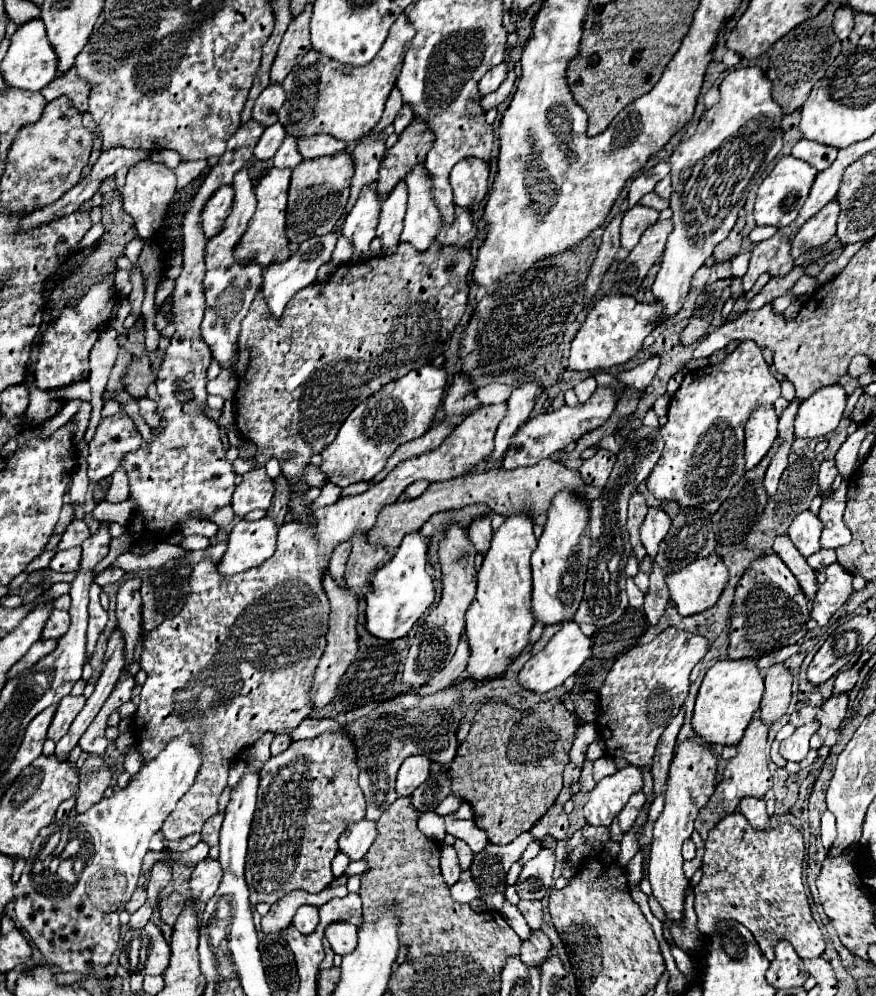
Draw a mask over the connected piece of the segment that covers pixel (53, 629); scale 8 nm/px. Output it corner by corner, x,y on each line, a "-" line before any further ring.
54,610
50,620
46,622
44,630
42,630
42,640
48,640
48,638
60,638
62,634
66,634
66,628
70,624
70,616
66,610

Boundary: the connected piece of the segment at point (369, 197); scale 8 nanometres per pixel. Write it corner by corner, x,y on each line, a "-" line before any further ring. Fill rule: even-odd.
372,184
362,190
362,196
358,198
352,212
346,216
346,222
340,230
354,246
352,262
364,262
374,256
370,252
370,242
376,238
378,212
380,212
380,200

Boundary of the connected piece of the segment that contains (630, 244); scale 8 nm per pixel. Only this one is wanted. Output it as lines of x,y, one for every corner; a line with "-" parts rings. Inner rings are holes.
636,204
634,208
626,210
624,220
622,220
622,236
620,236
622,248
630,252
638,244
642,232
658,220
658,214
660,214
658,210
642,206
642,204

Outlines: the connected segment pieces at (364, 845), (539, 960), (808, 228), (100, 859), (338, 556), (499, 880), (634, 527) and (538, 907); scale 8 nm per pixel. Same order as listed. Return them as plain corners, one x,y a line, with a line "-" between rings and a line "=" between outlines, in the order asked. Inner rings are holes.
360,820
358,824
350,824
346,828
346,834
338,838
340,852
350,856
350,860
362,860
368,848
372,846
376,838
376,822
370,820
=
538,930
538,932
532,932
530,940
522,942
522,954
520,954
520,958
522,958
522,962
526,966
540,968
552,956
550,948
552,948
552,944
550,944
548,936
542,930
=
832,200
826,204
808,224
804,224
792,242
792,256
798,258
814,248
824,246
832,236
838,220
838,204
=
186,732
170,740
154,760
144,764
140,772
132,776
126,788
114,792
110,798
102,798
84,814
74,814
64,822
56,820
50,826
42,828
42,832
32,844
30,860
26,860
24,874
14,886
14,912
22,930
40,948
48,964
58,966
62,972
80,972
94,976
100,976
104,972
120,940
120,912
106,912
102,908
124,908
124,904
132,898
142,870
142,860
150,850
152,836
162,828
164,820
176,808
178,800
186,794
186,790
190,790
190,784
194,784
200,766
202,752
194,744
190,732
-
64,862
72,866
70,878
60,876
60,866
=
346,540
346,542
340,542
334,552
332,552
332,558
330,558
330,574
334,576
334,580
340,580
342,582
342,576
344,576
344,568
346,568
346,562
348,562
348,556
350,556
350,550
352,550
352,542
=
524,832
522,836
518,836
518,840
506,844
506,846
488,844
482,852
474,854
470,872
472,872
474,880
478,880
478,886
482,888
482,892
494,894
494,892
506,890
506,886
504,886
506,872
522,856
522,852
528,848
530,842
540,842
540,840
530,836
530,832
=
634,492
634,496
630,498
630,508
628,508
628,532
630,532
630,542
634,548
632,554
638,558
638,562
642,562
646,556
646,550
642,548
642,540
640,540
640,526
646,518
646,512
648,512
648,506
642,494
=
520,900
518,910
526,918
530,930
538,930
542,924
542,902
538,900

